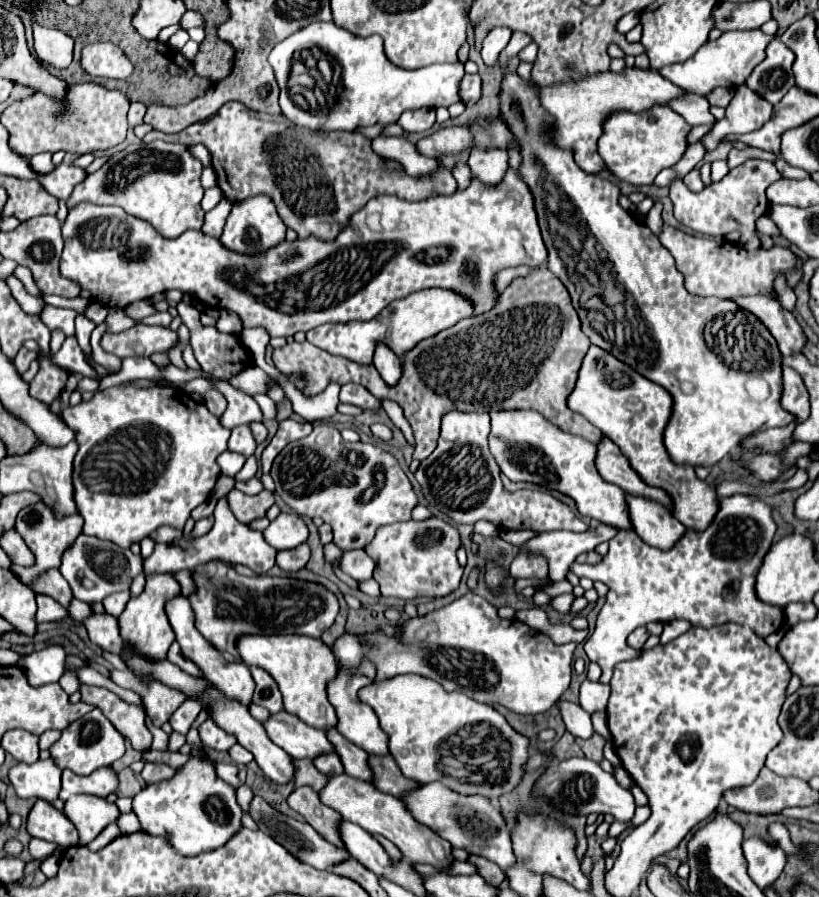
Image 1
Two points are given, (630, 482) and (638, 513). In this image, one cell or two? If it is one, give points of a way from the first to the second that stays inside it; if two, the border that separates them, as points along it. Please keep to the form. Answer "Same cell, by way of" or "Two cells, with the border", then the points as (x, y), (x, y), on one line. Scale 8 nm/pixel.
Two cells, with the border (626, 493), (632, 494), (633, 496), (642, 496), (643, 498), (655, 500), (671, 510)

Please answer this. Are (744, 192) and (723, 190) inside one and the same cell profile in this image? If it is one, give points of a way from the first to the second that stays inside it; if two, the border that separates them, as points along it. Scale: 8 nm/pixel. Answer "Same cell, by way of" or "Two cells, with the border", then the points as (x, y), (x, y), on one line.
Same cell, by way of (734, 186)

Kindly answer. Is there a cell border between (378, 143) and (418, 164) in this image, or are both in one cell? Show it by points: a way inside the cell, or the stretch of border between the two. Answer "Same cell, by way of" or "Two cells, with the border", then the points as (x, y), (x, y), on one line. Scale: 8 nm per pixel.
Same cell, by way of (398, 152)

